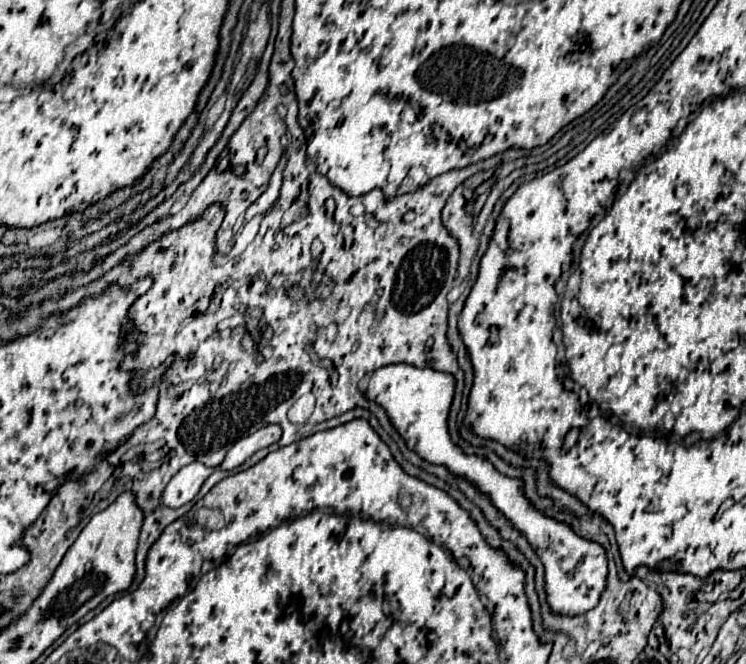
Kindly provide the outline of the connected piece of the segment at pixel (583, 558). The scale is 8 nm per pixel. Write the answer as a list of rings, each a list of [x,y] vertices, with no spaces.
[[[385,365],[383,369],[375,369],[375,373],[371,373],[363,395],[365,393],[371,401],[385,409],[393,427],[405,439],[411,451],[433,465],[447,467],[453,477],[467,479],[475,489],[479,489],[479,493],[489,497],[489,501],[501,511],[503,517],[507,517],[513,529],[527,537],[531,549],[545,567],[545,593],[553,613],[567,613],[573,617],[587,613],[587,609],[593,609],[599,603],[599,597],[607,585],[605,549],[601,549],[601,545],[595,541],[581,539],[569,525],[547,519],[543,513],[529,507],[519,479],[509,479],[497,473],[489,461],[477,455],[465,455],[457,445],[453,445],[447,431],[447,415],[455,393],[453,375],[427,367],[419,369],[413,365]]]

